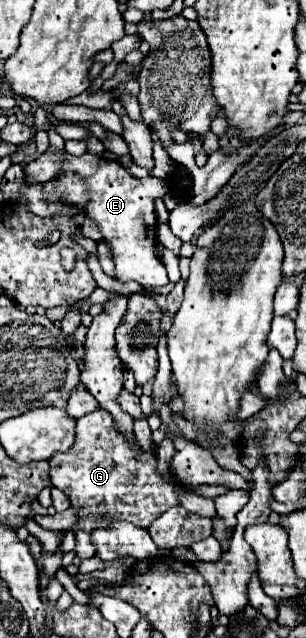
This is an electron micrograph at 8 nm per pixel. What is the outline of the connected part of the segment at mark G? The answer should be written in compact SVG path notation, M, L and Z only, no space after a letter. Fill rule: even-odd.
M96 410L96 412L90 412L90 414L86 414L86 416L84 416L84 418L80 418L80 420L78 420L78 426L76 426L76 442L74 442L74 446L72 446L72 448L70 448L70 450L68 450L68 452L66 452L66 454L54 454L54 456L52 456L52 458L50 458L50 480L52 480L52 486L56 486L56 488L60 488L60 490L62 490L62 492L64 492L64 494L66 494L66 496L68 496L68 498L70 498L70 506L72 506L72 510L74 510L74 514L76 514L76 524L72 524L72 528L70 528L70 530L72 530L72 532L74 532L74 536L76 536L76 548L74 548L74 550L76 550L76 556L80 556L80 558L92 558L92 556L94 556L94 554L96 554L96 546L94 546L94 542L92 542L92 538L90 538L90 534L92 534L92 530L98 530L98 528L110 528L110 524L112 524L112 520L118 520L118 522L130 522L130 524L134 524L134 526L138 526L138 528L148 528L148 526L150 526L150 524L152 524L152 522L154 522L154 520L156 520L156 518L158 518L158 516L160 516L160 514L164 514L164 512L166 512L166 510L168 510L168 508L172 508L172 506L178 506L178 504L180 504L180 502L178 502L178 494L176 494L176 490L174 490L174 480L172 480L172 478L170 478L170 474L158 474L158 454L156 454L156 452L150 452L150 454L148 454L148 452L144 452L144 450L142 450L142 448L140 448L140 444L138 444L138 442L136 442L136 440L134 440L134 442L130 442L130 440L128 440L128 438L126 438L126 436L124 436L124 434L122 434L122 432L120 432L120 428L118 428L118 424L116 424L116 422L114 422L114 418L112 418L112 414L110 414L110 412L106 412L106 410ZM78 524L90 524L90 534L88 534L88 532L86 532L86 530L80 530L80 526L78 526Z

